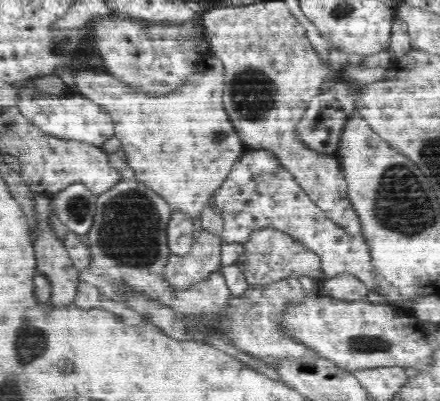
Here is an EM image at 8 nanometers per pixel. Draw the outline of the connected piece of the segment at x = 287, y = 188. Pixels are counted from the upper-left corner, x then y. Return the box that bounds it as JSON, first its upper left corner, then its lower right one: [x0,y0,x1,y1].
[214,151,373,289]

